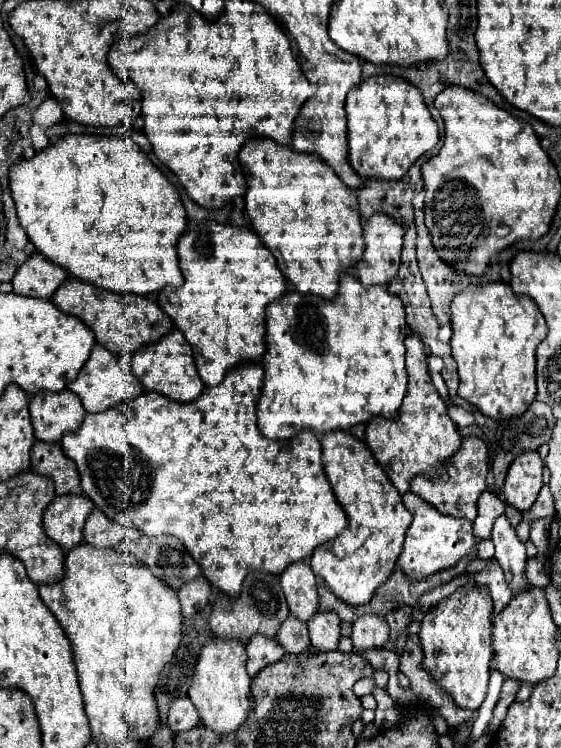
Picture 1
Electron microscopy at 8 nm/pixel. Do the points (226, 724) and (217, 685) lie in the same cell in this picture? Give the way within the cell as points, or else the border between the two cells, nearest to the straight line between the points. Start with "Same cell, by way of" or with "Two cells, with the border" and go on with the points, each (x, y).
Same cell, by way of (227, 723)

